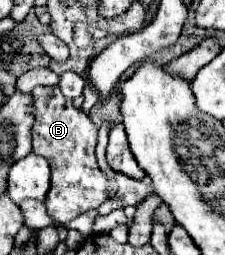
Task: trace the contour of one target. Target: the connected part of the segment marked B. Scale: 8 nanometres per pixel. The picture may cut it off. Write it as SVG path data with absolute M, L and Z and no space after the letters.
M37 86L33 90L35 98L35 124L33 124L33 152L47 158L51 166L51 188L47 192L45 204L47 214L57 224L67 224L79 214L99 208L107 196L107 174L99 168L95 158L97 126L81 110L75 108L69 98L61 94L57 86Z

